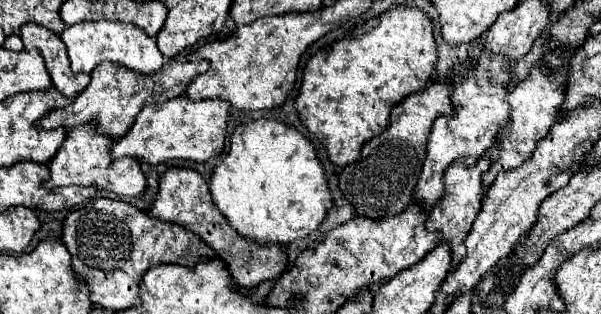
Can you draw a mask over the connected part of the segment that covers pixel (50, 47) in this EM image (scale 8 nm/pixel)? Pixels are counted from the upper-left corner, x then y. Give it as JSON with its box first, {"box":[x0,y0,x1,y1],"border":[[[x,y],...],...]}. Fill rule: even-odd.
{"box":[20,23,90,95],"border":[[[24,23],[20,29],[20,39],[24,43],[24,47],[28,49],[38,49],[46,61],[46,69],[52,77],[54,87],[64,93],[64,95],[74,95],[74,93],[82,93],[88,83],[90,83],[90,75],[86,73],[72,73],[70,69],[70,61],[66,55],[66,45],[62,43],[62,39],[48,31],[46,27],[40,27],[36,23]]]}

